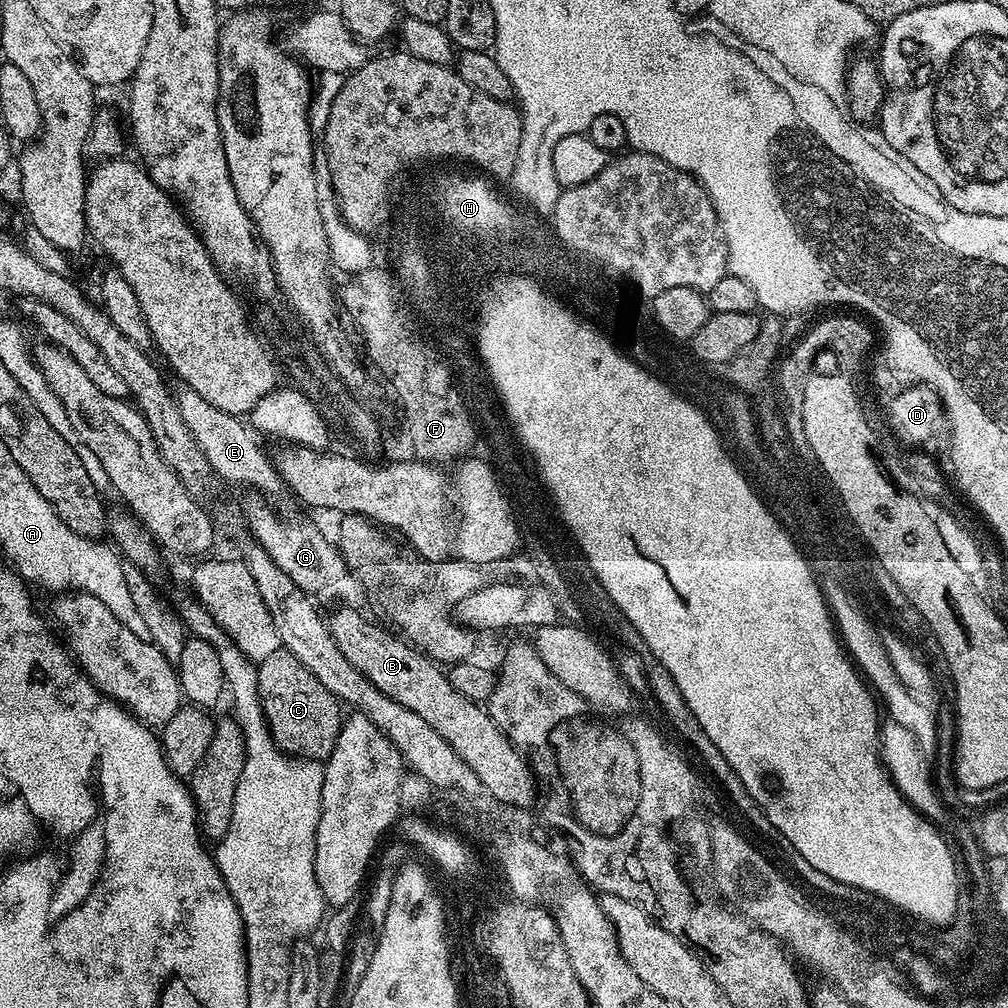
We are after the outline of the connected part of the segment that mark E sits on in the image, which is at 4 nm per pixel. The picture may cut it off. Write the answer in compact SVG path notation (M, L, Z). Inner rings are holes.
M187 386L180 390L175 393L178 410L194 434L194 440L198 446L202 446L202 452L206 454L213 473L232 484L241 484L244 488L257 488L260 492L281 491L280 475L276 472L273 457L264 453L260 445L261 437L241 417L226 414L226 410L218 410L218 406L202 398L198 390Z

